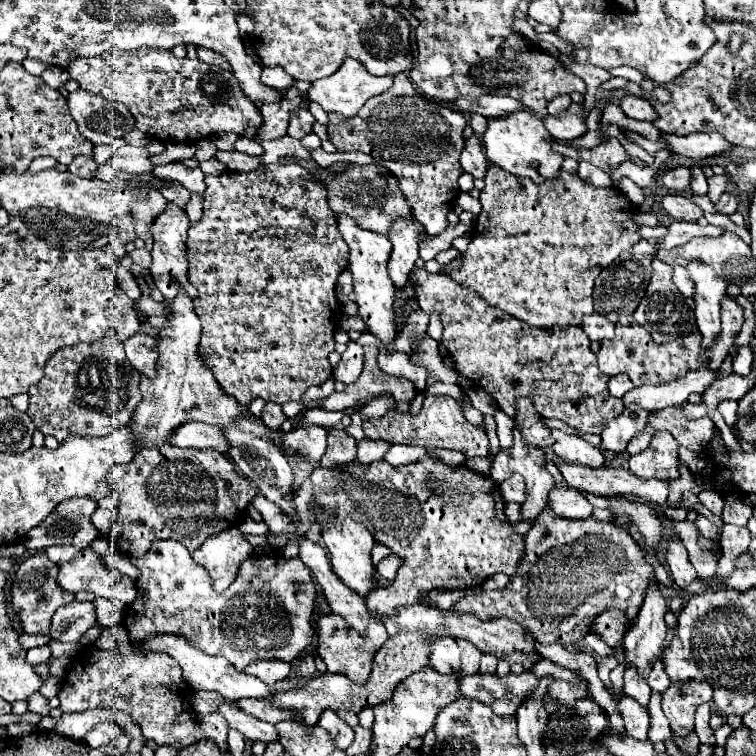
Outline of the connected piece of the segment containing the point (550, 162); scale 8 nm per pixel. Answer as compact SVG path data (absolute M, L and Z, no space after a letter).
M526 110L504 116L504 120L488 120L488 130L482 136L482 142L486 148L486 156L492 164L504 168L514 176L530 178L536 184L556 178L564 162L564 156L552 150L552 136L546 130L544 122L536 114Z

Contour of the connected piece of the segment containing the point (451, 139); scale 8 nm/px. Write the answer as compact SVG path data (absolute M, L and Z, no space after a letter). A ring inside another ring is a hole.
M396 74L392 88L388 92L374 96L364 104L360 114L354 118L344 118L340 114L328 114L328 136L330 142L340 152L360 150L370 154L378 164L384 166L384 144L390 146L410 146L412 142L420 142L422 148L414 148L406 154L390 154L386 158L386 166L392 174L396 174L402 182L400 188L408 194L414 216L420 224L424 224L430 236L438 236L448 226L448 212L454 208L454 200L460 194L458 178L462 174L460 168L460 152L464 148L464 128L468 124L466 116L460 110L452 110L438 102L420 96L408 76Z

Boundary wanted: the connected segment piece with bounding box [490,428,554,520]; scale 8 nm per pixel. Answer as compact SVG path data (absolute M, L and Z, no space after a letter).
M514 428L514 444L508 450L500 450L494 456L493 467L490 476L499 484L499 473L510 470L518 472L526 478L528 488L528 500L522 504L522 516L524 520L536 518L538 512L546 508L548 492L554 488L554 478L546 470L546 454L528 444L520 430Z

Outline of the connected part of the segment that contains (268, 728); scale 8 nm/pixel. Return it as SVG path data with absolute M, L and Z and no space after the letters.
M230 702L222 704L218 708L218 712L226 718L228 726L238 730L240 734L244 734L246 740L252 740L252 742L278 742L280 740L280 734L276 732L274 724L268 724L268 722L262 722L262 720L256 720L252 716L248 716L246 712L240 712L236 706L232 706Z

